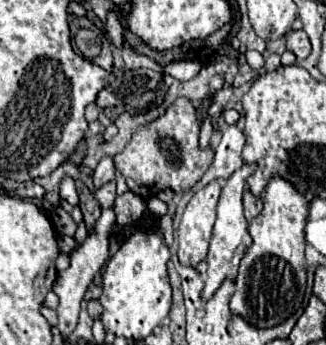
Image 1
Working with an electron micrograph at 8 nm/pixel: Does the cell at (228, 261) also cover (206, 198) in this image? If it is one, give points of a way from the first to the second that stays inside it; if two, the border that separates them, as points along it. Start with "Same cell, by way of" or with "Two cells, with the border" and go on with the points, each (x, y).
Two cells, with the border (206, 260), (209, 251), (210, 241), (212, 238), (214, 223), (217, 217), (217, 204), (220, 198), (222, 183)

